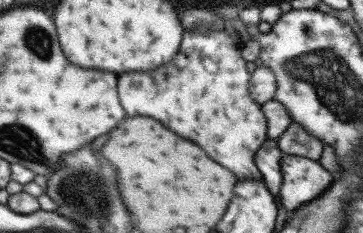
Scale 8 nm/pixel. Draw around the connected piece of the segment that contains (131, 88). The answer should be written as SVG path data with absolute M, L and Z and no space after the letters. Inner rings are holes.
M199 27L185 30L178 51L169 62L149 72L125 72L117 78L117 96L127 116L151 116L175 134L195 142L209 158L225 166L235 174L235 178L261 178L253 164L253 152L266 139L267 122L257 104L249 94L250 65L240 55L241 46L236 44L223 29Z

